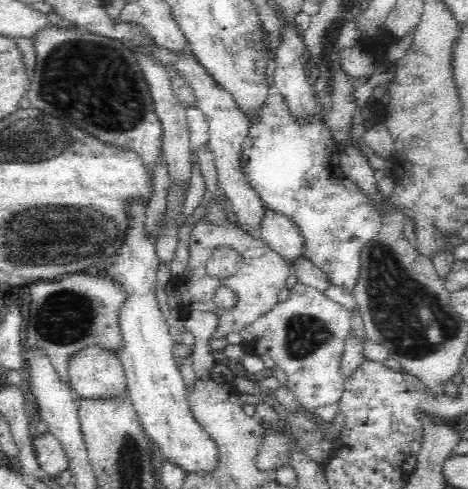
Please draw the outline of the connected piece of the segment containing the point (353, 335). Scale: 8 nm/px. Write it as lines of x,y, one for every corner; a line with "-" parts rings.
350,327
344,337
344,347
340,357
340,379
342,380
342,386
349,383
349,379
355,375
355,371
367,363
367,337
364,329
364,333
359,336
357,330

